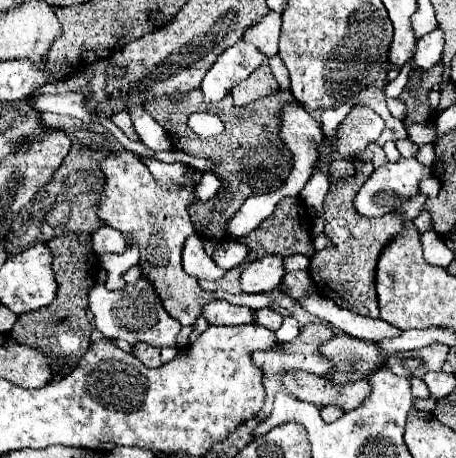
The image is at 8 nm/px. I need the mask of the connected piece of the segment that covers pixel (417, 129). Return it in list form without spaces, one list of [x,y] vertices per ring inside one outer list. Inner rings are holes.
[[[431,122],[431,124],[411,124],[411,126],[407,128],[407,138],[409,138],[417,148],[423,146],[423,144],[435,142],[435,136],[437,136],[437,132],[435,132],[435,122]]]

